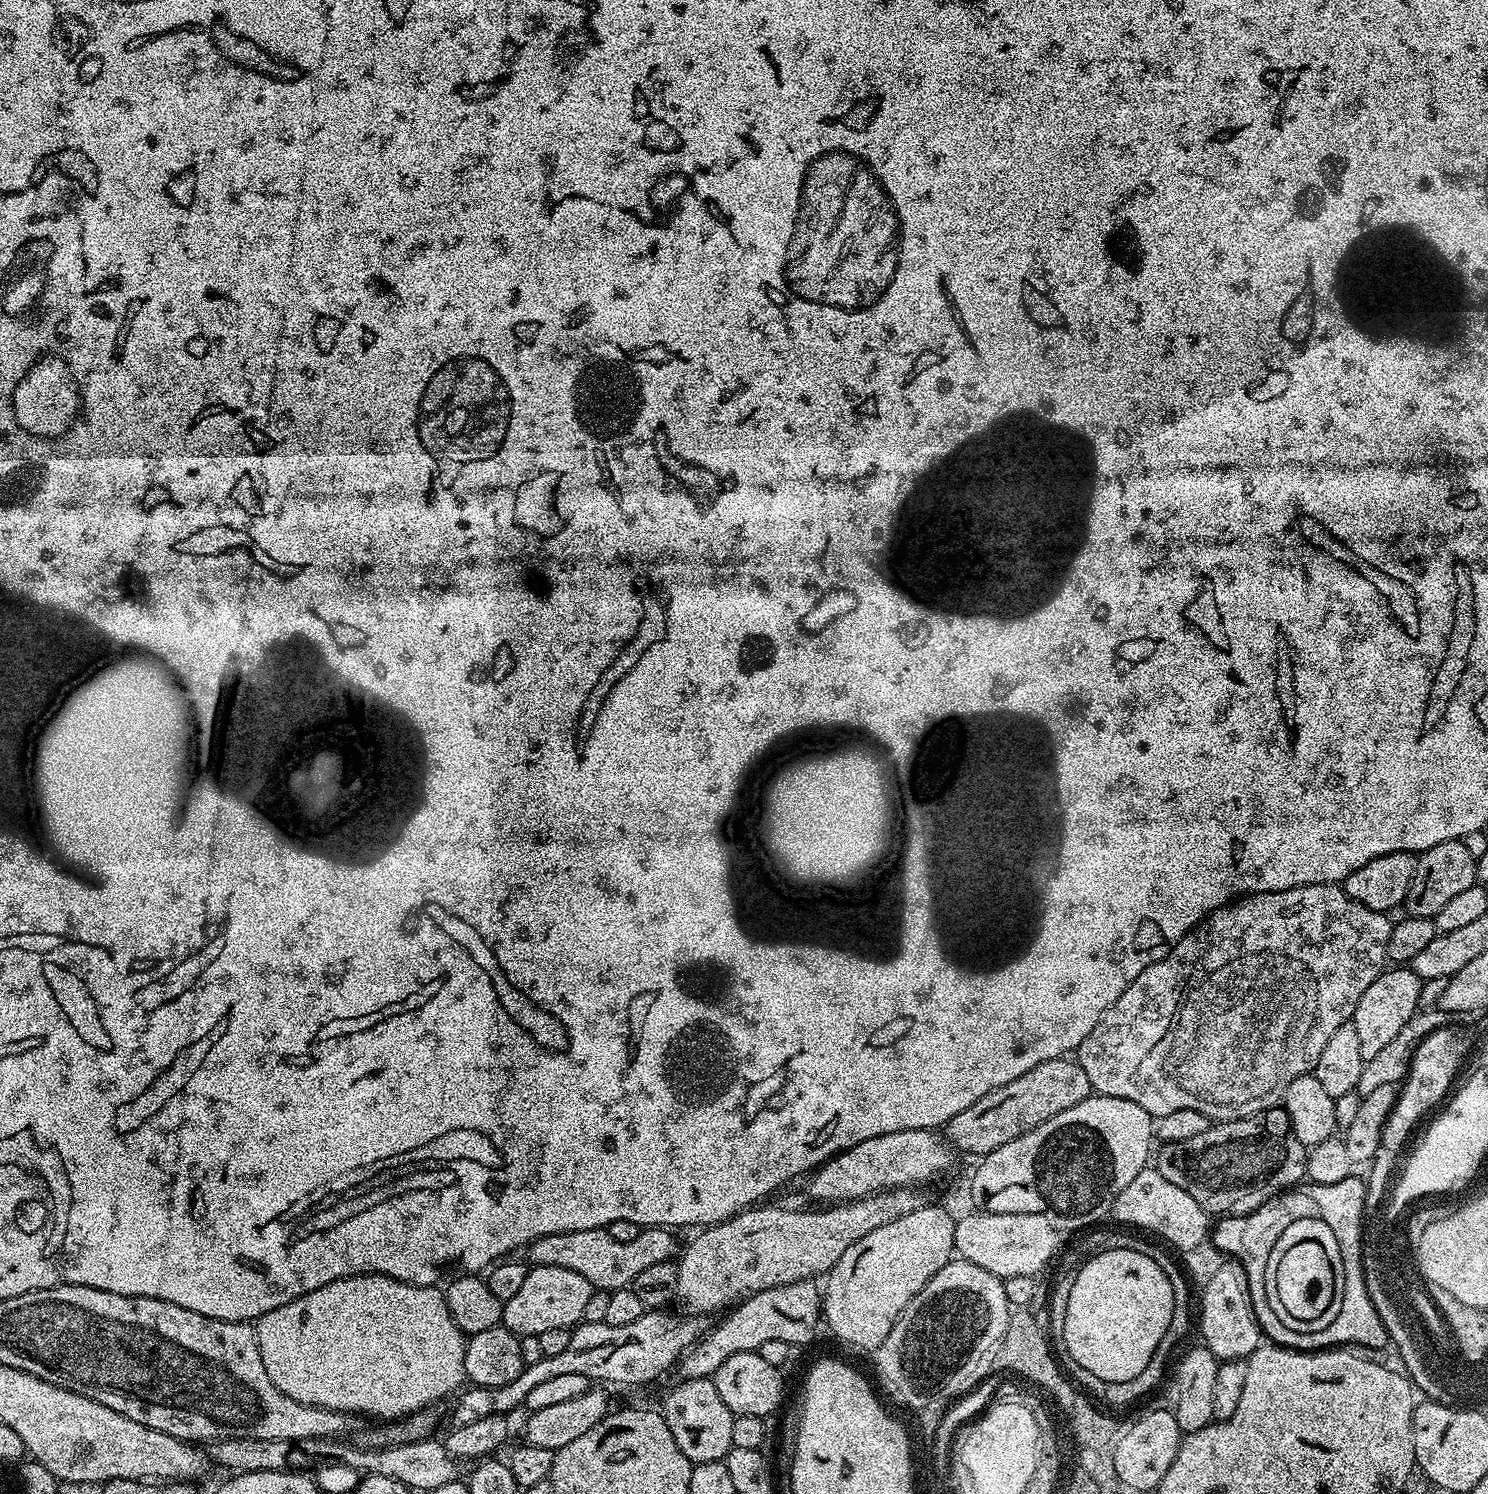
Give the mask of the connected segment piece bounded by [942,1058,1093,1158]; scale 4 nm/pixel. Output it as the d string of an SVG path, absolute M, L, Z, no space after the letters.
M1075 1059L1042 1062L1034 1066L1034 1070L1026 1070L1022 1078L1014 1078L1014 1082L998 1086L998 1090L990 1090L990 1094L978 1098L974 1106L966 1106L966 1110L954 1114L954 1118L943 1125L942 1135L957 1153L969 1152L975 1158L983 1158L998 1150L998 1146L1006 1146L1006 1142L1014 1142L1014 1138L1022 1138L1022 1134L1042 1126L1042 1122L1054 1118L1054 1114L1078 1106L1078 1102L1090 1095L1093 1095L1090 1078L1086 1078L1086 1070L1082 1070Z

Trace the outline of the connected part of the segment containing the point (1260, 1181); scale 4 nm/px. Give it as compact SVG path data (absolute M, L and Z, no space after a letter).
M1280 1106L1269 1108L1258 1116L1209 1123L1208 1128L1202 1130L1202 1134L1169 1144L1161 1143L1159 1148L1154 1156L1156 1171L1162 1174L1162 1178L1166 1178L1166 1182L1174 1182L1174 1186L1186 1190L1186 1194L1190 1194L1194 1202L1198 1202L1198 1206L1202 1206L1205 1212L1216 1218L1245 1216L1248 1212L1253 1212L1273 1196L1279 1196L1281 1192L1299 1185L1308 1170L1309 1149L1305 1148L1302 1142L1298 1142L1290 1126L1290 1118Z

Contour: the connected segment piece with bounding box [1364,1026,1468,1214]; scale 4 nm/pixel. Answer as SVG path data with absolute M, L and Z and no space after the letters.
M1445 1026L1432 1031L1416 1047L1408 1074L1402 1082L1399 1098L1395 1102L1390 1118L1387 1119L1386 1126L1383 1127L1378 1150L1375 1151L1375 1157L1368 1168L1370 1172L1368 1176L1366 1175L1364 1197L1365 1211L1367 1213L1372 1214L1379 1205L1380 1207L1383 1205L1395 1173L1394 1168L1396 1164L1397 1166L1399 1165L1404 1144L1418 1120L1426 1115L1443 1097L1444 1100L1449 1095L1448 1090L1456 1076L1460 1062L1468 1050L1467 1042L1461 1038L1461 1032L1452 1027Z

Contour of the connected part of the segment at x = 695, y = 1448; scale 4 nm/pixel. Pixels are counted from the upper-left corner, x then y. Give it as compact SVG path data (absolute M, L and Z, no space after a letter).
M711 1378L683 1381L681 1388L676 1388L658 1405L658 1411L664 1417L666 1426L670 1426L670 1434L674 1434L674 1442L678 1442L678 1450L686 1454L693 1464L705 1464L715 1460L723 1460L732 1448L730 1434L734 1427L734 1414L718 1398L718 1390Z

